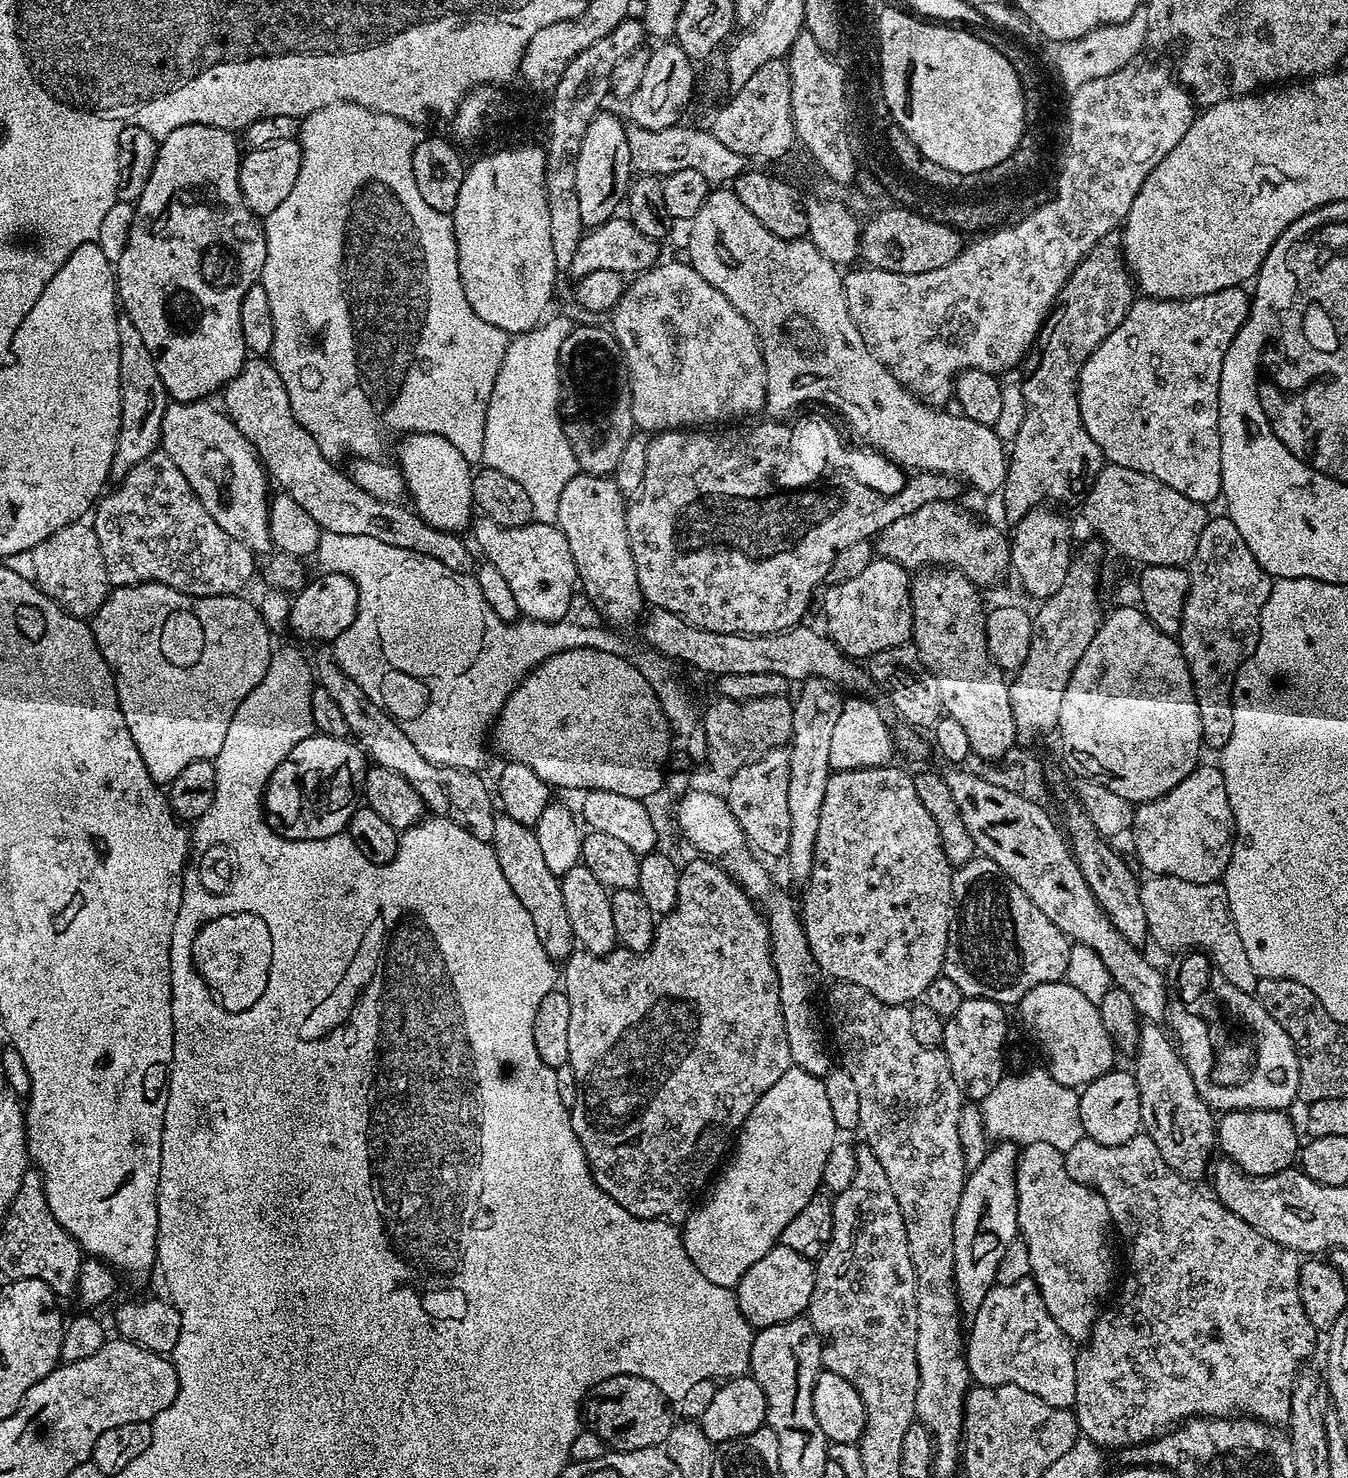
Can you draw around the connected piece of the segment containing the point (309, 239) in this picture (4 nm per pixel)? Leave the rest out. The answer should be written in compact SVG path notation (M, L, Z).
M351 102L326 106L303 117L298 139L302 158L298 180L294 190L269 216L263 217L266 238L266 262L260 271L259 283L264 285L270 298L270 314L274 318L274 342L270 359L278 370L290 398L290 410L300 425L318 442L327 460L339 461L343 452L353 452L356 458L380 458L388 448L388 436L395 432L411 434L429 432L446 438L458 446L462 458L476 466L484 459L482 438L486 430L486 406L502 366L502 358L508 349L509 333L498 326L490 326L474 314L466 294L462 290L462 278L458 274L458 250L456 232L452 229L452 217L447 212L426 206L422 194L418 194L418 182L414 182L414 150L418 139L417 129L402 118L375 112Z

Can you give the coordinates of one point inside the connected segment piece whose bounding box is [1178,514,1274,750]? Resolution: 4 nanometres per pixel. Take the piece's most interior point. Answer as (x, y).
(1227, 587)

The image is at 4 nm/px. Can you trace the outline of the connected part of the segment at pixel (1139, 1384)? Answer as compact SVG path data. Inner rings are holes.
M1146 1134L1130 1138L1130 1142L1122 1142L1122 1146L1102 1146L1102 1142L1094 1142L1084 1135L1074 1142L1070 1150L1064 1153L1066 1170L1074 1182L1082 1182L1082 1186L1092 1188L1103 1198L1112 1215L1115 1231L1128 1243L1128 1268L1132 1271L1132 1284L1128 1284L1120 1292L1120 1301L1113 1308L1105 1307L1092 1335L1086 1341L1088 1352L1080 1352L1076 1358L1076 1403L1074 1411L1083 1439L1097 1444L1102 1450L1121 1448L1127 1450L1138 1444L1146 1444L1164 1435L1173 1426L1193 1418L1232 1418L1237 1414L1262 1420L1273 1426L1287 1425L1290 1418L1290 1398L1296 1385L1296 1377L1305 1367L1304 1359L1316 1348L1318 1330L1306 1318L1306 1310L1302 1306L1302 1294L1298 1290L1298 1274L1302 1263L1301 1257L1294 1250L1266 1238L1254 1226L1242 1222L1238 1214L1220 1203L1215 1195L1203 1196L1197 1185L1184 1180L1177 1172L1166 1166L1166 1158L1158 1154L1158 1146Z

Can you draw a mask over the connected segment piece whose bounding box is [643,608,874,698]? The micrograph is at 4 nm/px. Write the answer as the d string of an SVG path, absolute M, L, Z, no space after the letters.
M652 608L643 617L644 640L649 649L668 656L671 660L709 672L712 678L726 674L780 674L787 682L803 682L813 678L826 680L837 689L860 698L871 697L874 692L872 676L867 667L860 668L855 659L845 656L840 647L823 631L797 626L772 636L744 636L740 632L726 634L694 626L670 610Z

